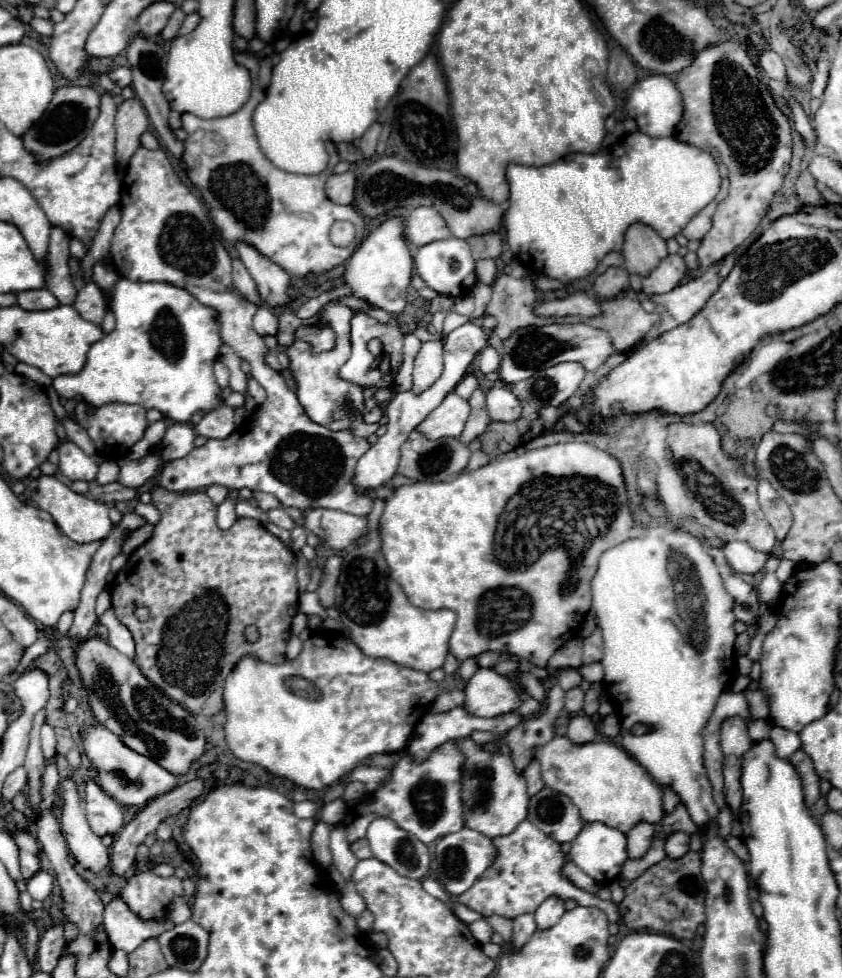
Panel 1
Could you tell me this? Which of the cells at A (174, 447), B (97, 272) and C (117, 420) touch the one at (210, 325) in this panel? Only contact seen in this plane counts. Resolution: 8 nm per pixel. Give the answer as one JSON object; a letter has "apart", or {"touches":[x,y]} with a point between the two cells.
{"A":{"touches":[179,422]},"B":{"touches":[111,286]},"C":{"touches":[123,403]}}

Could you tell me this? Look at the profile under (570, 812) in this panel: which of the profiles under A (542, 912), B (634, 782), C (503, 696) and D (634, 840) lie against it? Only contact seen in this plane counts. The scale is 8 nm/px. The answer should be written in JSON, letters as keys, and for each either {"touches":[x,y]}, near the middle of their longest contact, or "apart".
{"A":"apart","B":{"touches":[570,801]},"C":"apart","D":"apart"}

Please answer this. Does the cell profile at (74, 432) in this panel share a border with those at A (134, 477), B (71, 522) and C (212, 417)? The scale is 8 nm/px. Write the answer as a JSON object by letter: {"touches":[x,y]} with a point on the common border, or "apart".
{"A":"apart","B":"apart","C":"apart"}

